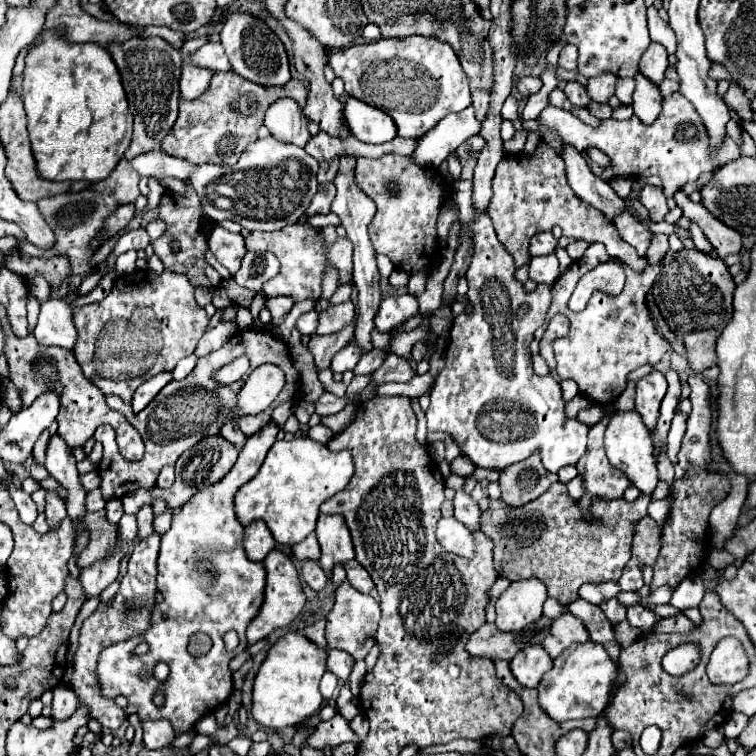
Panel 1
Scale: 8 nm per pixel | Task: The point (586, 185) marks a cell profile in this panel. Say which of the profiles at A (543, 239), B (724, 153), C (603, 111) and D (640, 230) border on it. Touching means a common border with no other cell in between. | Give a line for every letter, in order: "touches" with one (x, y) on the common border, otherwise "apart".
A: apart
B: touches (586, 162)
C: apart
D: touches (619, 213)

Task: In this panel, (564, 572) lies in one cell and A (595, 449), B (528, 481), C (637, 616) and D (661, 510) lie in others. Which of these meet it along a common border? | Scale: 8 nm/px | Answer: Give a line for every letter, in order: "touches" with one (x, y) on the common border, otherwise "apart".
A: touches (591, 504)
B: touches (529, 501)
C: apart
D: touches (647, 507)

